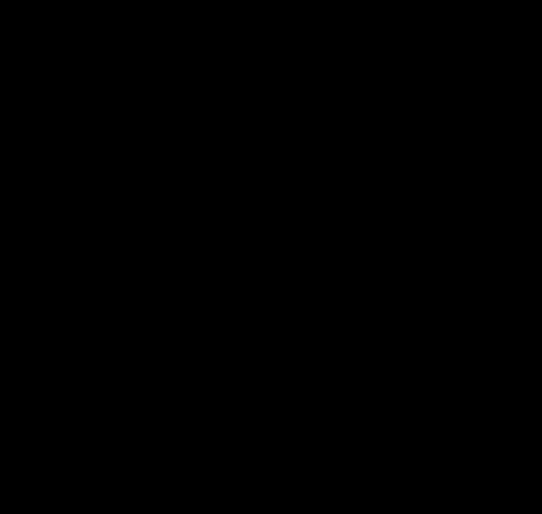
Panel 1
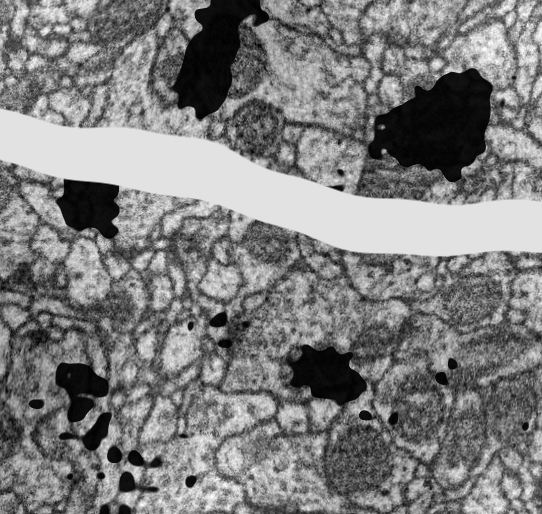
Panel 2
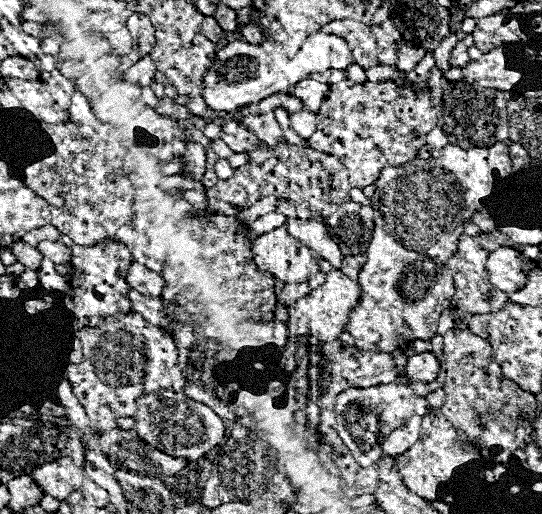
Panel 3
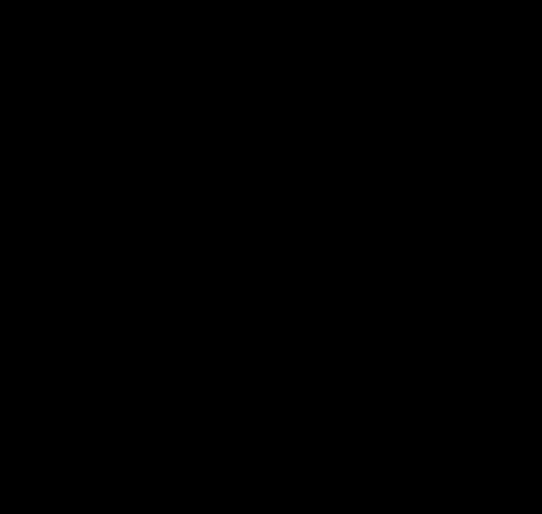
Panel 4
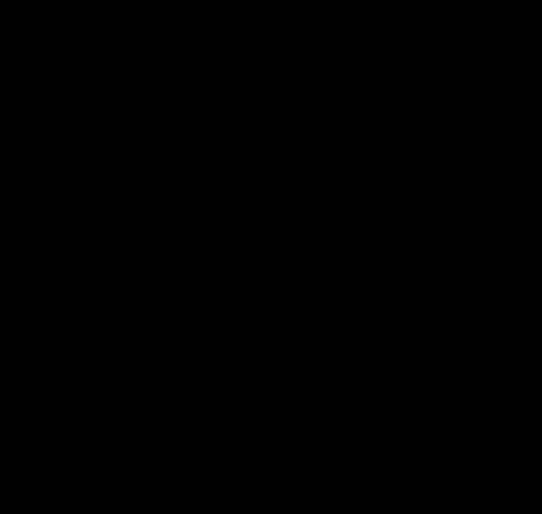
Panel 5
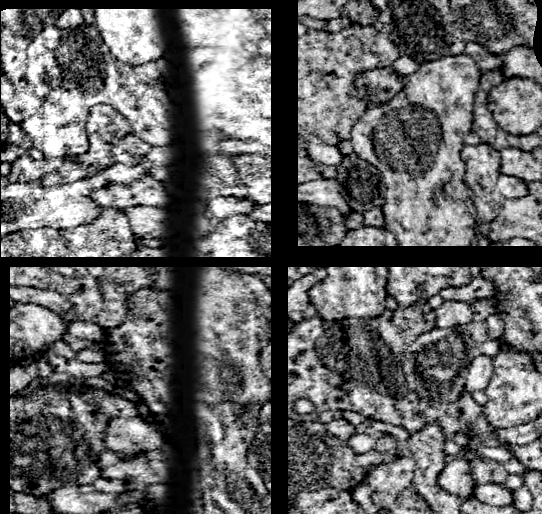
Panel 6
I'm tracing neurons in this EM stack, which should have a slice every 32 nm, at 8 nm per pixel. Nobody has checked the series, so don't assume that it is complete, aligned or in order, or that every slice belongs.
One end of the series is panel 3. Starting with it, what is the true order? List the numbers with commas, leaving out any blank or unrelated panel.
3, 6, 2

